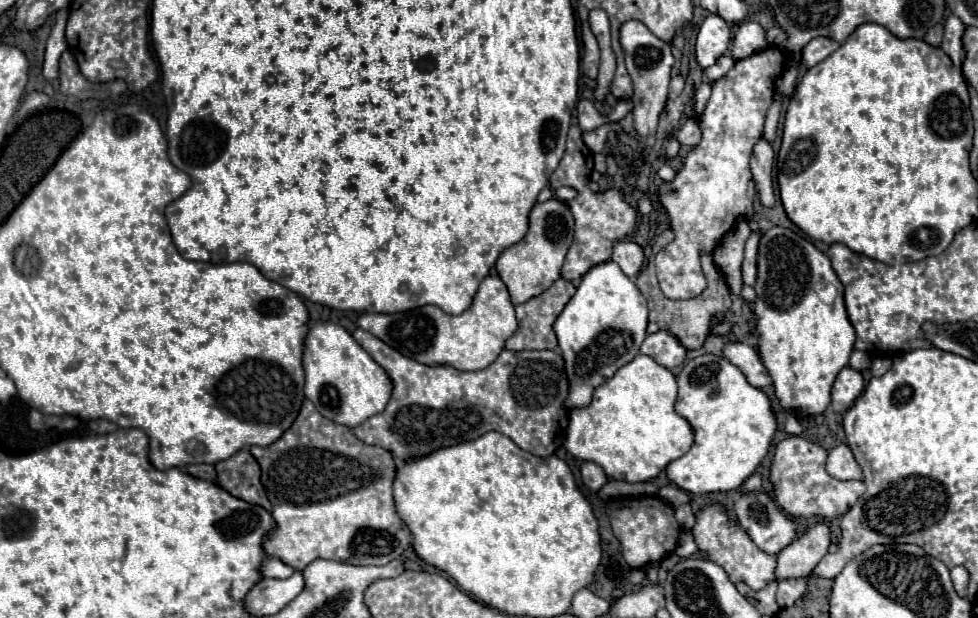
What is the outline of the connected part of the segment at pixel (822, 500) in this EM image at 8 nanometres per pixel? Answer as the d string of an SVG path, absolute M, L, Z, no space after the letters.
M789 436L777 444L775 460L771 466L771 482L773 482L773 496L775 502L785 510L789 516L825 516L837 518L843 516L857 498L865 492L861 480L837 480L827 474L825 470L825 456L827 452L801 436Z

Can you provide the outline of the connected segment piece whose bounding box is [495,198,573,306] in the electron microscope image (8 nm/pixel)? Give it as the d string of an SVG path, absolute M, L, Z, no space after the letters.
M551 198L543 204L535 204L529 214L529 230L525 238L505 248L495 264L515 306L527 302L533 296L539 296L559 278L571 242L573 242L573 218L567 206L557 198Z

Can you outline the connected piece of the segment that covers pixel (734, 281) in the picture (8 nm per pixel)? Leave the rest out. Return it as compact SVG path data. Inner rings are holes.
M739 220L735 230L731 230L731 234L727 234L727 238L723 238L723 242L713 252L713 260L717 268L725 274L725 280L731 286L733 294L739 294L743 286L739 266L743 262L743 250L749 234L751 234L749 224L745 220Z

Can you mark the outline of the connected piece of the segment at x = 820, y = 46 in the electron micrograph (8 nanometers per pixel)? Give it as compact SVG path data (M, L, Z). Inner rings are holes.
M813 38L805 48L803 48L803 64L807 68L819 64L823 58L827 58L831 52L839 48L839 42L829 40L829 38Z

